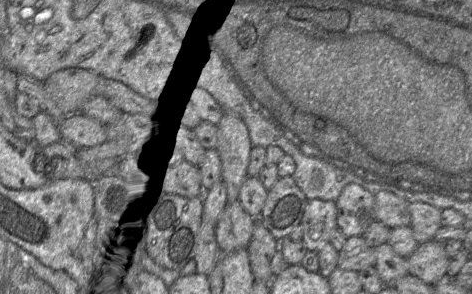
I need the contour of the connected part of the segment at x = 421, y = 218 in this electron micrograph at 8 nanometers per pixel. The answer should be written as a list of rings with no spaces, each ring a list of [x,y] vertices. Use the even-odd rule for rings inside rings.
[[[420,202],[410,203],[408,210],[410,213],[409,227],[413,232],[415,240],[419,244],[433,241],[436,232],[442,227],[442,210]]]

